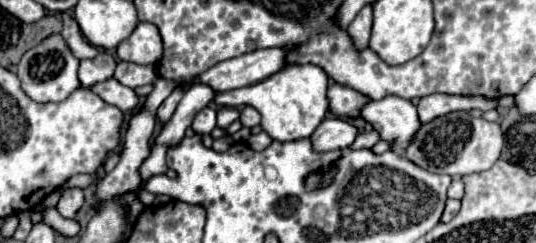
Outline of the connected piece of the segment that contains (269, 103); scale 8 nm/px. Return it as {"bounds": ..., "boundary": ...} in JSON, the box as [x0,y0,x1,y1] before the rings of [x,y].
{"bounds":[216,64,328,142],"boundary":[[[288,64],[272,76],[230,92],[216,94],[216,104],[224,106],[254,106],[262,116],[262,130],[278,142],[308,138],[328,112],[326,100],[328,76],[320,66],[314,64]]]}

